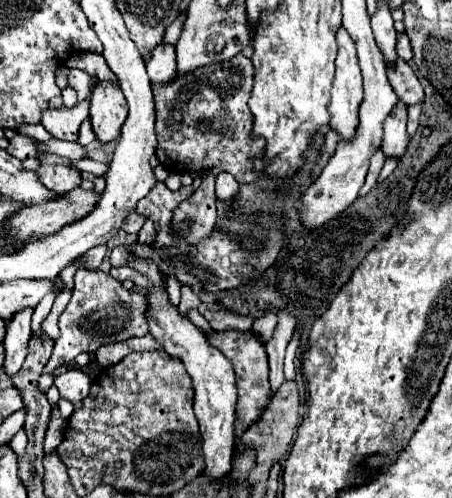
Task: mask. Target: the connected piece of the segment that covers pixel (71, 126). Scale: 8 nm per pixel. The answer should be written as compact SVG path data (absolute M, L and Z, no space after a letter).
M82 101L72 109L60 107L60 109L42 111L40 125L44 125L44 129L56 139L76 141L78 129L86 117L88 117L88 101Z

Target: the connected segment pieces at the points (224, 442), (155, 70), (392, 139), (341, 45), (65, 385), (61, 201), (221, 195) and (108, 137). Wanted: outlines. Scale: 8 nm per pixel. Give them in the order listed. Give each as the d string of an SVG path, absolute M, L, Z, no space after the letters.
M138 261L130 263L136 271L148 275L152 289L148 291L148 325L152 337L164 347L164 351L172 353L172 357L180 357L188 375L192 377L194 385L194 413L200 425L202 435L202 451L204 451L204 475L210 479L220 481L232 469L232 453L234 453L234 407L236 407L236 377L232 363L212 345L208 345L206 335L186 317L178 313L176 307L168 303L168 293L162 289L162 275L152 261Z
M160 43L150 61L146 61L146 69L150 75L150 81L172 81L176 77L176 53L174 45Z
M400 101L398 107L392 111L390 117L384 121L384 135L382 135L382 145L380 149L384 151L386 159L390 157L402 157L406 147L408 147L408 133L406 133L406 107Z
M344 29L338 31L336 75L332 83L332 97L328 103L330 127L342 141L350 141L358 127L358 107L362 103L360 67L356 65L356 49Z
M64 371L54 379L54 383L58 385L62 397L76 403L76 401L82 401L88 395L92 379L84 373L80 373L80 371Z
M76 187L64 197L46 201L44 205L20 209L20 213L10 217L8 235L12 235L16 241L24 241L30 235L46 237L58 233L64 225L70 225L72 221L78 221L88 215L98 201L100 193L96 193L94 189Z
M220 173L216 179L216 197L218 201L234 201L240 191L240 183L230 173Z
M98 83L90 101L90 123L100 143L110 143L120 135L124 117L128 115L128 105L118 85Z

